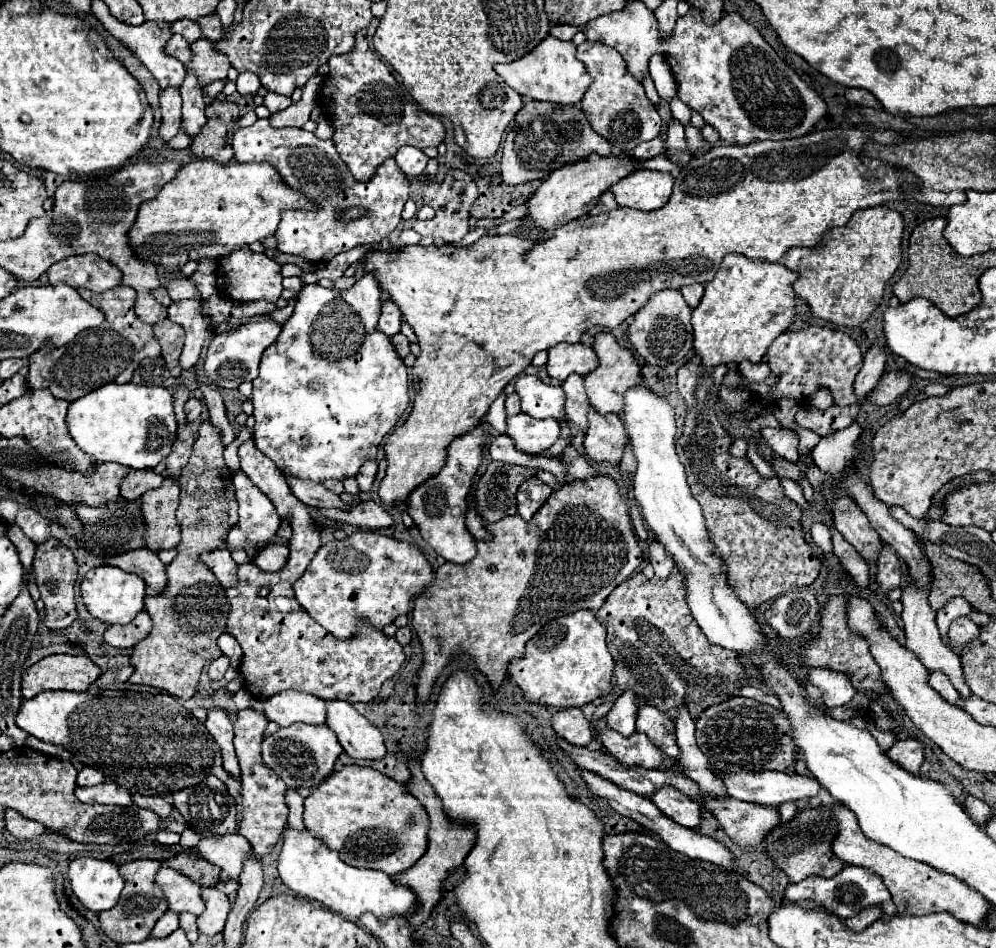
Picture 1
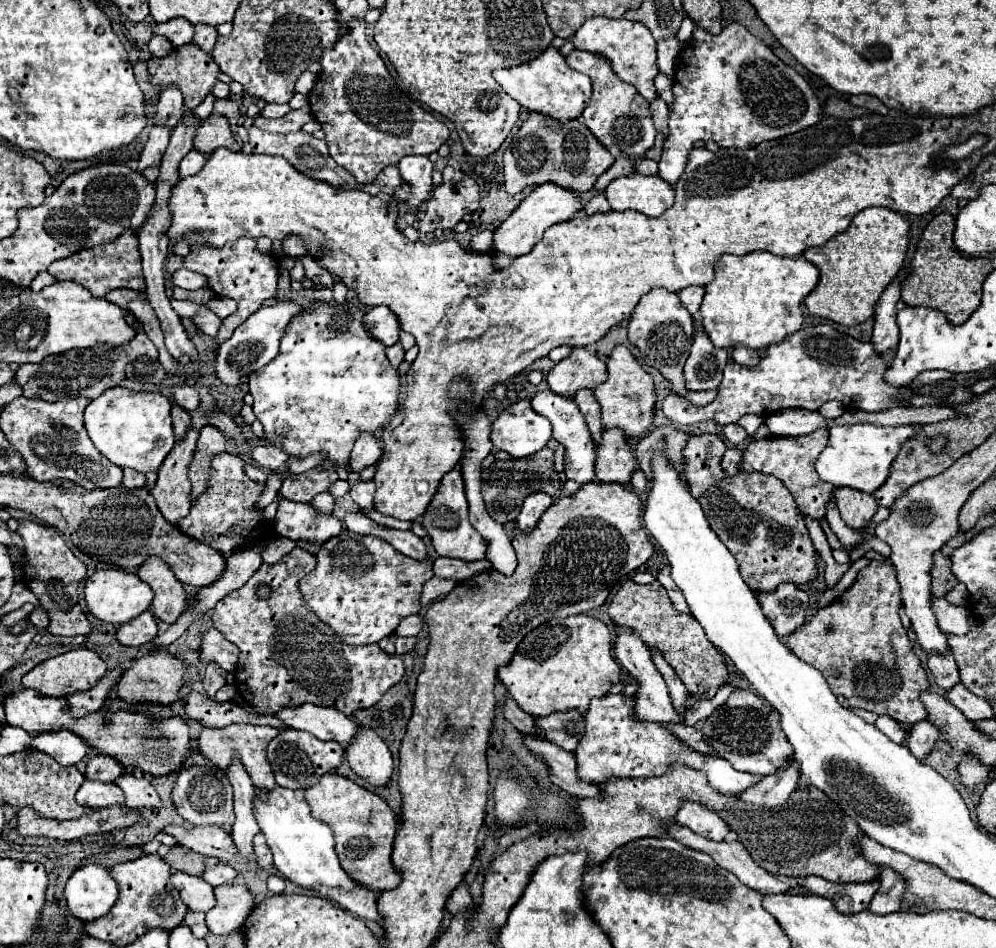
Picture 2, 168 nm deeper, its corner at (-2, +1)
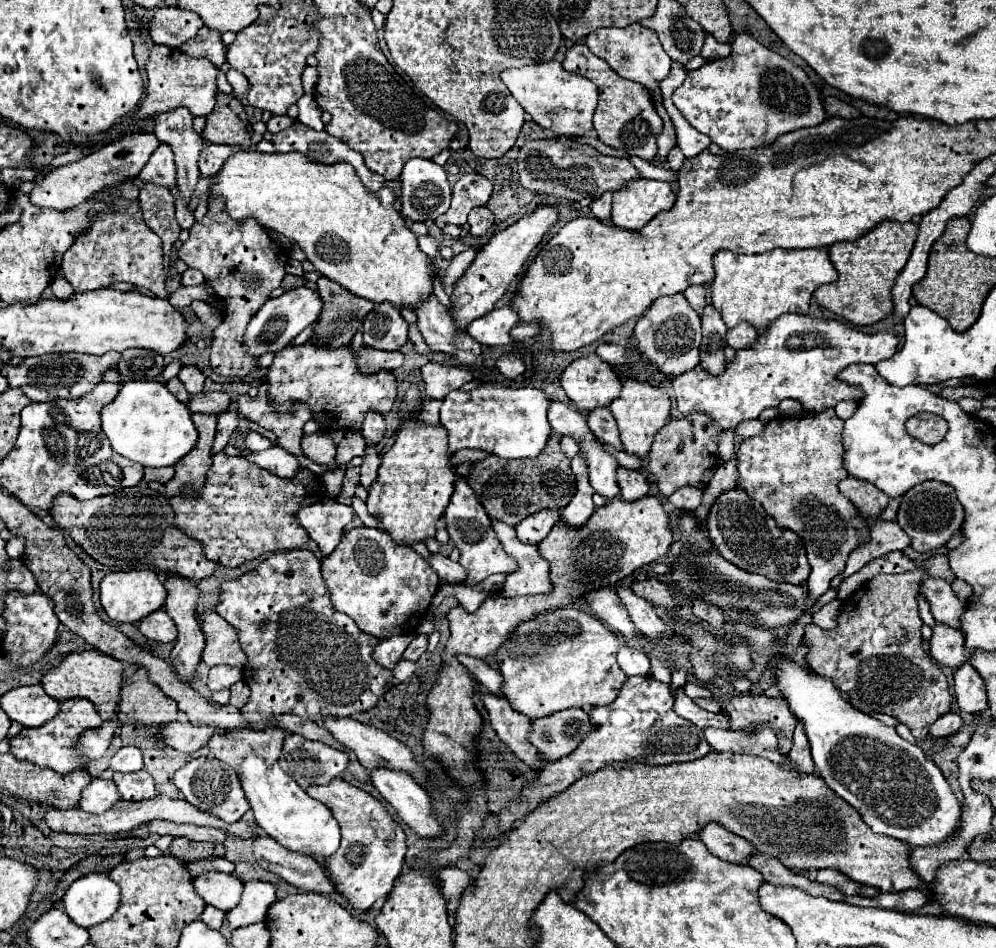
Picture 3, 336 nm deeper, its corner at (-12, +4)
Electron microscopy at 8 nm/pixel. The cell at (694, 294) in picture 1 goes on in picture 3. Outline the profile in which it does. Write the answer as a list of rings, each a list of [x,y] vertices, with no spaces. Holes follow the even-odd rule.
[[[693,285],[693,287],[689,287],[683,295],[687,297],[689,305],[691,305],[699,315],[703,315],[703,309],[705,309],[705,305],[707,305],[707,303],[705,303],[707,289],[705,289],[703,285]]]

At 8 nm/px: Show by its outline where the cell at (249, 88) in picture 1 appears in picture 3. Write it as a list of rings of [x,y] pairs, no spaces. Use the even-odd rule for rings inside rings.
[[[229,69],[229,71],[227,71],[227,81],[231,83],[235,95],[243,95],[243,93],[247,93],[247,89],[249,89],[249,81],[247,81],[247,77],[245,77],[243,73],[239,73],[239,71]]]

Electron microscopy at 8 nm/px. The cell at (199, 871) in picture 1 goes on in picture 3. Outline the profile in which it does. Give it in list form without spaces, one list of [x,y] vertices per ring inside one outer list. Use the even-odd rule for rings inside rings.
[[[175,837],[171,847],[169,847],[169,853],[173,857],[177,857],[179,861],[187,863],[187,861],[199,861],[203,857],[223,857],[225,855],[225,847],[223,845],[211,845],[211,843],[195,843],[195,841],[189,841],[185,837]]]

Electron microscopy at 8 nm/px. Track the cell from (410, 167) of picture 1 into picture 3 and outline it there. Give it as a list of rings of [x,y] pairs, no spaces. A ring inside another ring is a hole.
[[[411,159],[405,163],[403,171],[401,171],[401,213],[405,219],[411,221],[435,221],[435,217],[439,217],[441,213],[445,213],[449,209],[449,201],[451,201],[451,185],[447,181],[447,173],[441,165],[437,165],[431,159]]]

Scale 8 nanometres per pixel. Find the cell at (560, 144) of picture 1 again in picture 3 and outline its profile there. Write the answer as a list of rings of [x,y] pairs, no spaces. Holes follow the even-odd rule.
[[[553,137],[553,139],[535,139],[519,149],[519,181],[525,189],[563,197],[569,201],[579,201],[583,197],[597,199],[605,191],[617,191],[627,181],[639,179],[639,173],[629,159],[617,159],[595,151],[591,145],[581,143],[577,137]],[[553,167],[561,171],[551,171]]]

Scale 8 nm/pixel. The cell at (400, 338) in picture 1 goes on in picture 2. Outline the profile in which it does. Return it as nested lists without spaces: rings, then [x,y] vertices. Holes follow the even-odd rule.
[[[395,344],[395,346],[391,346],[391,348],[385,348],[385,356],[387,356],[387,358],[389,358],[389,362],[397,368],[397,366],[403,362],[405,352],[403,352],[403,348],[401,348],[399,344]]]

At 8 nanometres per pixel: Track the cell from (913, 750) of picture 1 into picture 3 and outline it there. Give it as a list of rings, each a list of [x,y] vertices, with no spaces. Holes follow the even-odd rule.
[[[947,713],[947,715],[943,715],[943,717],[939,717],[931,727],[929,727],[929,735],[931,737],[949,737],[949,735],[953,735],[953,733],[957,733],[959,729],[963,727],[963,721],[961,721],[961,717],[957,715],[957,713]]]

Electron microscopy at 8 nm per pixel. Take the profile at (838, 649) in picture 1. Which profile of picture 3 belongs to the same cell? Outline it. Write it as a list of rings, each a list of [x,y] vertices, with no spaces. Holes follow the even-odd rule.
[[[913,569],[895,575],[875,575],[869,579],[859,591],[849,595],[843,601],[843,609],[839,613],[839,625],[835,629],[819,629],[809,623],[803,635],[803,647],[807,647],[807,663],[809,667],[829,677],[835,685],[839,685],[845,695],[849,695],[849,703],[863,713],[887,713],[895,717],[899,723],[907,725],[915,739],[925,739],[933,721],[945,715],[951,709],[953,697],[949,695],[949,685],[943,671],[929,659],[923,649],[921,637],[921,617],[917,613],[917,593],[923,581],[923,569]]]

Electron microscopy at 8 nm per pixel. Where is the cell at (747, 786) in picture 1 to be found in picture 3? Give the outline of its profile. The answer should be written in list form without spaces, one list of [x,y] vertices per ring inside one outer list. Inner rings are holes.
[[[651,675],[629,677],[617,699],[611,705],[593,707],[589,719],[591,719],[591,731],[585,735],[579,747],[567,757],[561,757],[559,761],[547,763],[541,769],[539,779],[523,789],[519,801],[511,803],[507,811],[501,811],[499,815],[501,831],[511,829],[511,825],[517,819],[533,811],[541,801],[549,799],[551,795],[565,791],[585,773],[593,773],[609,765],[621,765],[621,767],[633,763],[671,765],[671,763],[695,761],[711,753],[711,745],[707,745],[707,739],[703,737],[701,729],[695,729],[695,725],[675,715],[673,691],[669,689],[669,685],[653,679]]]

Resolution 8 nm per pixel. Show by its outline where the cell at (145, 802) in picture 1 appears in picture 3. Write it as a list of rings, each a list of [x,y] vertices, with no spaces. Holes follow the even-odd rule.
[[[145,769],[135,773],[115,773],[113,781],[119,787],[121,799],[125,801],[145,801],[145,799],[157,797],[155,781],[151,773]]]

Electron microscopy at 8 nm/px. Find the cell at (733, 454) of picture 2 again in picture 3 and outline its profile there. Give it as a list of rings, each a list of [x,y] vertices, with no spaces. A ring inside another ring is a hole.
[[[729,459],[727,463],[721,463],[713,475],[713,479],[709,481],[707,489],[705,489],[705,495],[703,495],[703,503],[699,505],[699,509],[695,509],[695,515],[705,521],[707,513],[709,513],[709,507],[711,507],[711,501],[717,499],[717,495],[723,491],[723,489],[733,489],[737,485],[737,459]]]

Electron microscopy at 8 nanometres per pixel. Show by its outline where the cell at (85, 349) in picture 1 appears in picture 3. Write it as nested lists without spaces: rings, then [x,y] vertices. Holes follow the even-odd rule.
[[[49,353],[43,357],[31,357],[21,361],[19,367],[5,365],[3,375],[7,377],[11,387],[21,387],[23,393],[31,401],[55,401],[55,399],[77,399],[97,383],[103,381],[103,373],[117,367],[121,361],[121,353],[105,353],[101,357],[85,355],[85,353]]]

